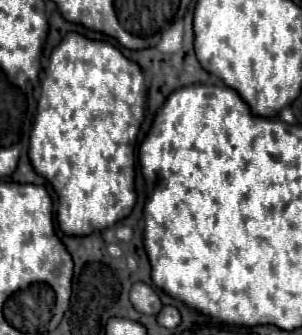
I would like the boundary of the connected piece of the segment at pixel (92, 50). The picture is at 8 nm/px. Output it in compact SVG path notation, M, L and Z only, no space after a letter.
M68 33L52 51L38 117L30 135L30 161L36 173L46 177L58 193L58 223L66 235L90 235L112 227L130 215L136 203L134 191L134 149L136 135L144 119L146 85L138 63L128 61L120 49L106 41L92 41L80 33Z

